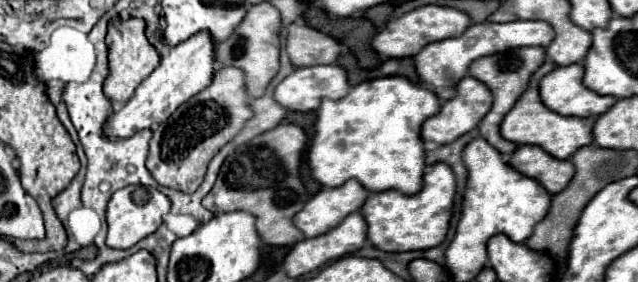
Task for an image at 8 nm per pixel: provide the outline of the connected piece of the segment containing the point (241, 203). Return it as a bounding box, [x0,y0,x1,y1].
[203,124,309,246]

